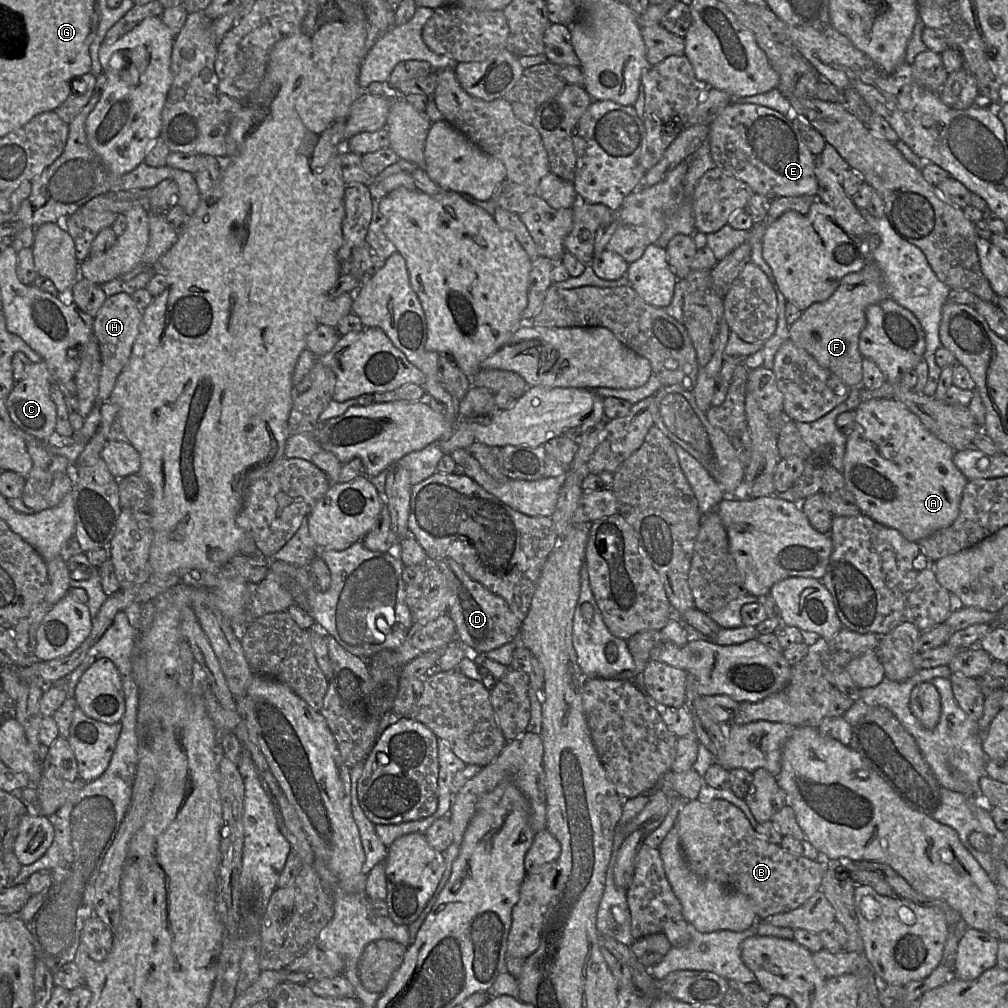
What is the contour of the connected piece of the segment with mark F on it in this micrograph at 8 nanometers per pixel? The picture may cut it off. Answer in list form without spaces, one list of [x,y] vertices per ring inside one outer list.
[[[868,259],[859,272],[846,275],[834,293],[825,301],[814,303],[789,326],[789,339],[806,350],[818,364],[837,376],[851,388],[861,388],[864,357],[859,351],[859,339],[865,328],[866,308],[886,298],[884,276],[878,265]]]

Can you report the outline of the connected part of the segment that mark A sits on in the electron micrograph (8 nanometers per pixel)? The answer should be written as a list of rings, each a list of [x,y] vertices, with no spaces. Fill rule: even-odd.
[[[872,399],[855,409],[852,432],[847,435],[842,474],[861,513],[898,530],[909,541],[919,542],[953,524],[959,515],[963,490],[968,479],[953,462],[955,451],[933,435],[903,403],[892,399]]]

